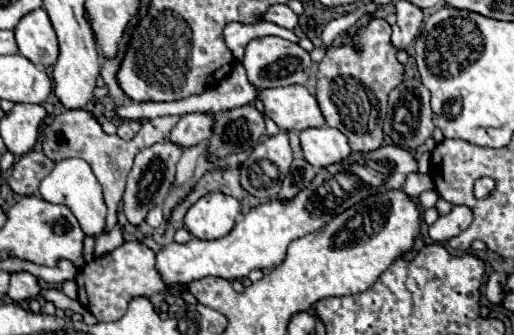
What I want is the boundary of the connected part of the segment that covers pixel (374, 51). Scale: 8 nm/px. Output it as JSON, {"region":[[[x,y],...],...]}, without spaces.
{"region":[[[371,18],[355,30],[355,36],[341,46],[329,46],[325,58],[315,70],[315,96],[325,114],[327,126],[341,130],[349,138],[353,152],[371,152],[383,144],[383,120],[387,112],[387,94],[401,82],[403,64],[397,60],[397,50],[391,44],[391,26],[383,18]]]}

